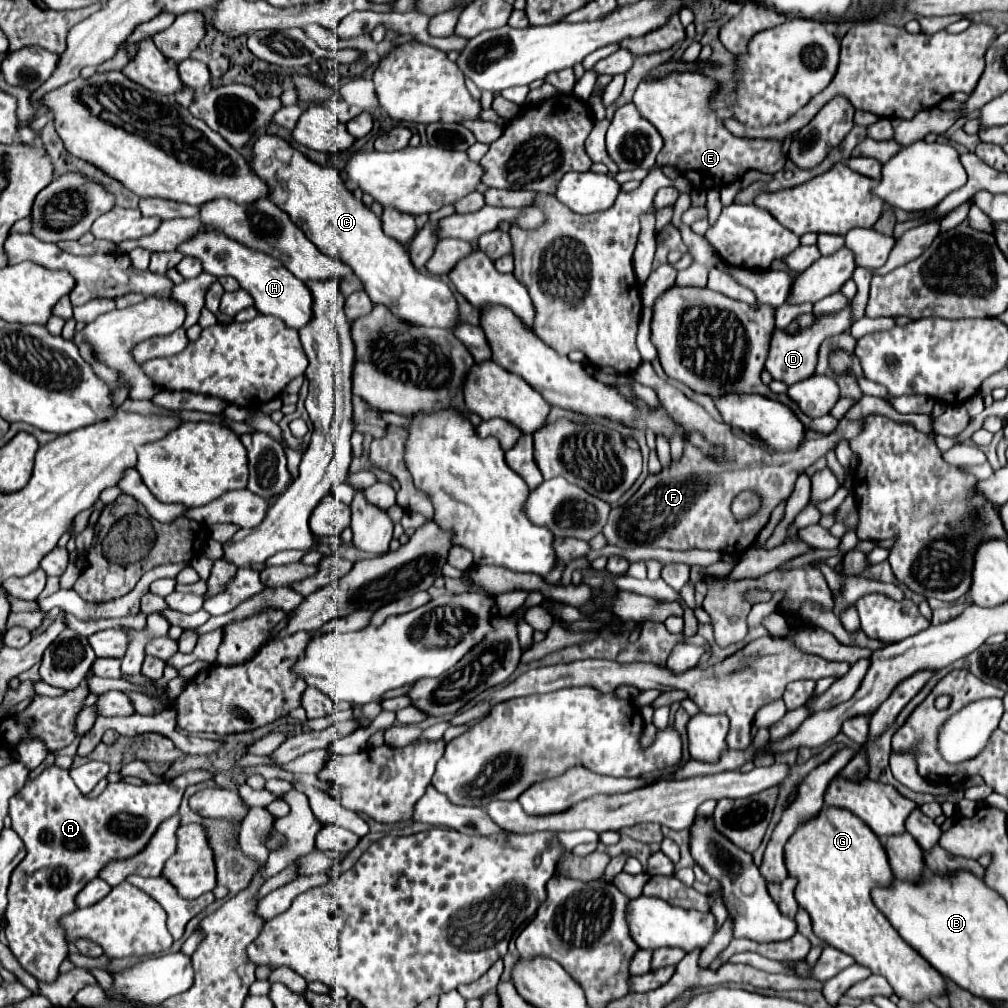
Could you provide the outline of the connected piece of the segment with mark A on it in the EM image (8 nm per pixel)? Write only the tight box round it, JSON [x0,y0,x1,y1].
[5,766,213,982]

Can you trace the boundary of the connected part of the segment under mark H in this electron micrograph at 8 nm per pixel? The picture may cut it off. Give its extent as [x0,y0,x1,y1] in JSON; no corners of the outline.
[177,226,313,330]

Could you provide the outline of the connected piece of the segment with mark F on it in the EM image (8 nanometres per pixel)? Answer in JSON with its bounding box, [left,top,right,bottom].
[603,362,863,554]

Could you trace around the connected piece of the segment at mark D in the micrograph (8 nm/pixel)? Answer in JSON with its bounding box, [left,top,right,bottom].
[765,306,851,386]

